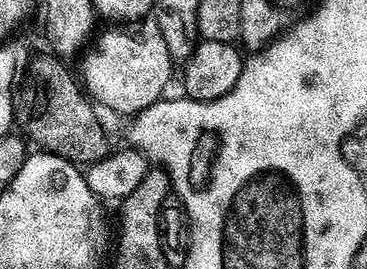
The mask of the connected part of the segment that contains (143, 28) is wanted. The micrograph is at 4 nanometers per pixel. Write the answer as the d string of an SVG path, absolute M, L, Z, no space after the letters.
M149 17L137 27L140 27L137 31L116 29L120 31L106 32L101 37L96 52L89 57L88 64L84 67L84 79L82 78L87 94L101 108L103 108L102 106L109 107L110 110L117 111L120 115L128 115L127 117L135 117L141 111L150 109L155 103L161 102L165 98L166 92L164 90L167 89L168 82L172 79L172 70L174 70L174 64L170 52L168 52L166 41L163 40L162 31L160 31L155 19Z

